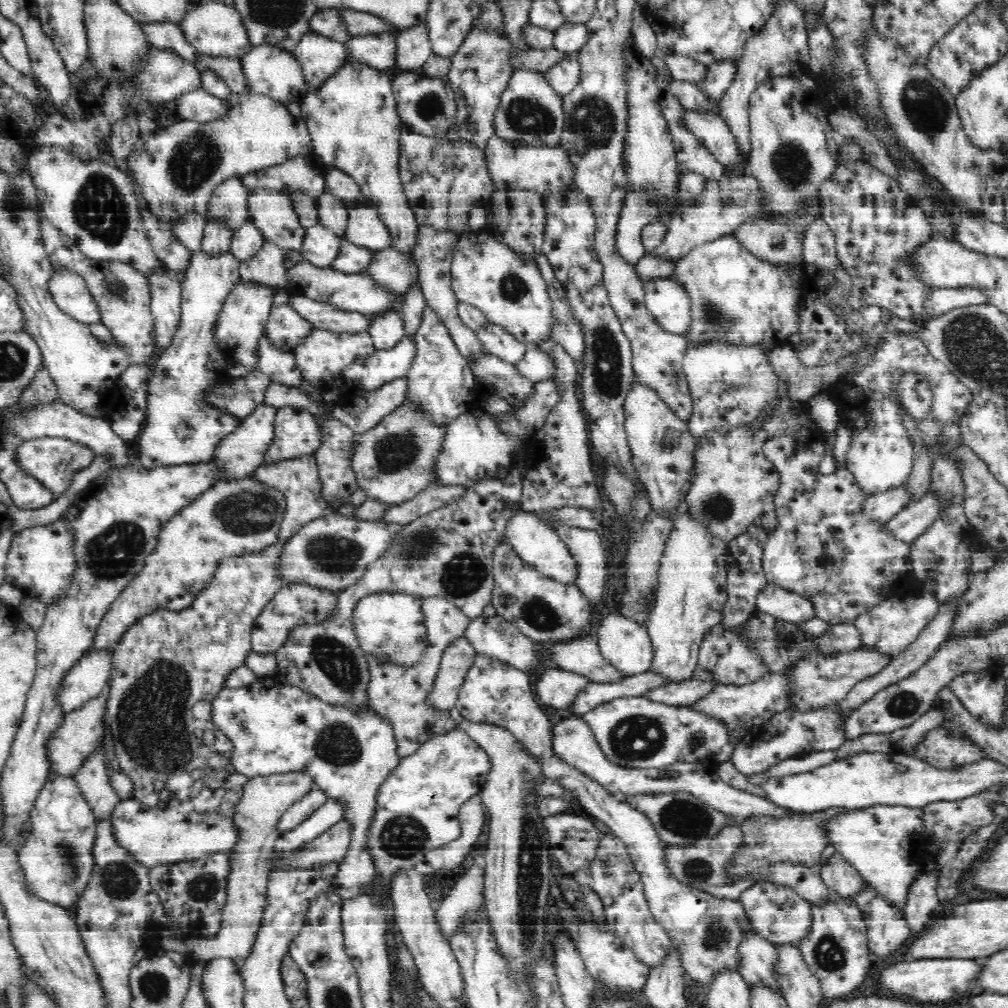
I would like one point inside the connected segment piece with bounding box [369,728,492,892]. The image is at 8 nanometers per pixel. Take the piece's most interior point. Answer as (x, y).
(417, 807)

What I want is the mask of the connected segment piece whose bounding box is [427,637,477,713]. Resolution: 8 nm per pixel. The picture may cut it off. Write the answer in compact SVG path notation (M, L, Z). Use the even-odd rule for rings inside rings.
M466 637L453 640L442 655L440 670L432 690L427 694L427 703L435 710L454 713L458 694L468 670L472 668L477 652Z

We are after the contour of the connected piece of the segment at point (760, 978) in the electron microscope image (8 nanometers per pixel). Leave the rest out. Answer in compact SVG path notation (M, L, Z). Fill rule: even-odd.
M752 923L746 938L738 946L741 962L738 964L738 973L750 988L765 984L767 988L779 992L778 981L774 975L774 966L778 962L776 946L764 940L755 930Z

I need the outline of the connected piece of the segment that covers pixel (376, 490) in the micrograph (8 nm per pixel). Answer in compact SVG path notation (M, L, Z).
M406 398L372 430L355 434L355 450L351 461L357 486L365 490L371 500L383 502L387 506L398 506L414 498L433 481L434 458L441 449L445 432L446 426L430 423L427 414L423 414L421 408Z

